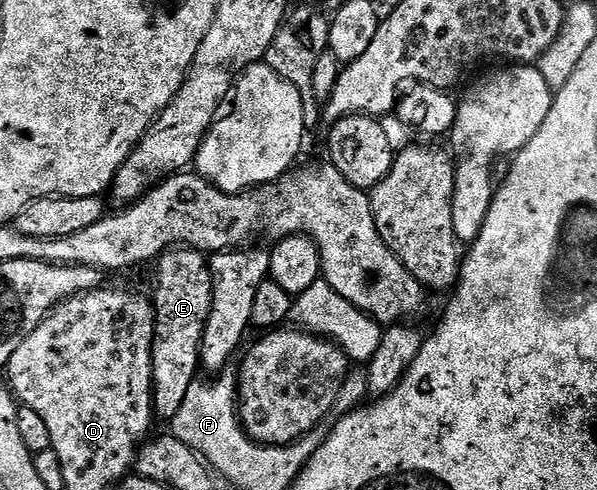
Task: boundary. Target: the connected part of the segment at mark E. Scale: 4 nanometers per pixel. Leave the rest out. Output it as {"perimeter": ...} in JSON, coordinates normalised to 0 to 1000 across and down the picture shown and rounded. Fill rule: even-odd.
{"perimeter":[[[296,504],[286,512],[276,512],[268,522],[261,545],[261,596],[253,596],[251,608],[255,624],[261,631],[261,678],[255,698],[255,835],[263,857],[275,855],[285,859],[305,835],[305,818],[312,818],[312,802],[318,802],[318,786],[330,780],[328,757],[337,755],[335,745],[335,706],[338,704],[338,680],[345,671],[345,647],[352,647],[352,622],[355,620],[355,559],[348,547],[348,529],[343,514],[328,512],[323,504]]]}

